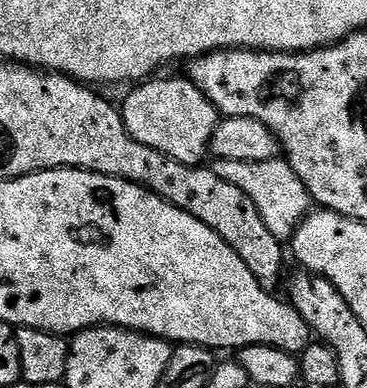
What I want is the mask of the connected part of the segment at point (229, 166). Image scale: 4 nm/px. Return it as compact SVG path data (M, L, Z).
M217 159L212 162L212 169L219 179L227 179L227 183L235 183L255 207L259 207L259 215L263 215L263 223L267 223L267 231L285 243L301 226L301 222L311 212L311 198L307 187L303 187L303 179L295 175L288 161L278 159L267 163L235 163L232 159Z

